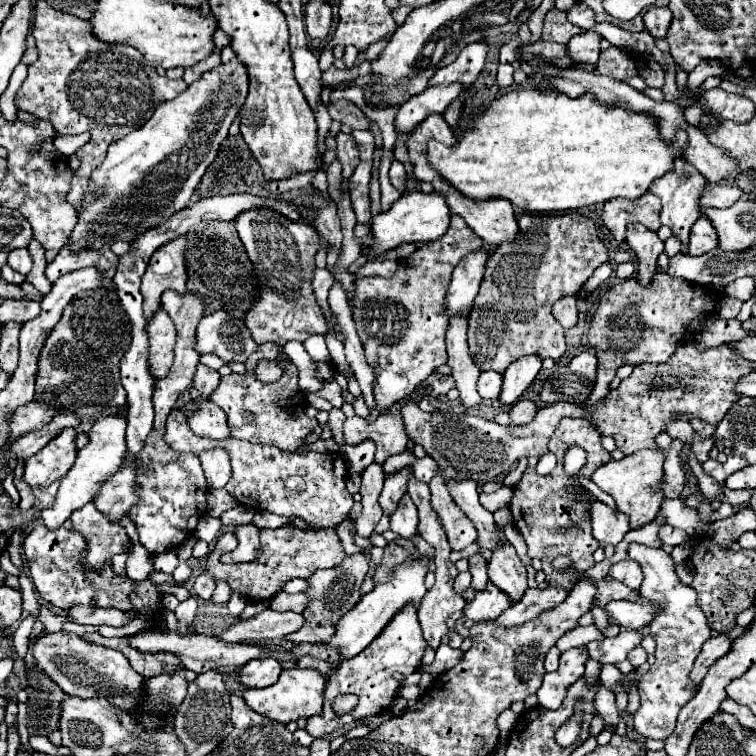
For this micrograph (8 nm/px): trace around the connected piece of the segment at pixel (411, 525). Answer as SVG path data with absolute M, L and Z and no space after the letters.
M406 494L400 500L394 514L390 516L390 530L402 538L412 538L416 534L416 526L418 526L418 510L412 504L410 496Z

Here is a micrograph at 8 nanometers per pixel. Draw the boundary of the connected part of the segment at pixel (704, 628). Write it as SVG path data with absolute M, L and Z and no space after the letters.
M632 542L628 548L628 556L636 558L644 572L644 582L638 592L658 606L658 612L648 626L650 636L656 640L656 662L638 684L642 702L640 710L634 714L634 728L646 738L664 740L674 730L678 712L696 692L696 688L688 684L688 672L692 670L692 664L700 654L702 644L712 636L712 630L706 624L704 612L696 604L694 588L680 584L668 552L664 552L662 548Z

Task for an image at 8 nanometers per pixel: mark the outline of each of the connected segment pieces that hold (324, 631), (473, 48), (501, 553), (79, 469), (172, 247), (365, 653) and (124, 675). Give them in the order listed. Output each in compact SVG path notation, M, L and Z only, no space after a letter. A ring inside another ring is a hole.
M358 554L358 556L348 556L344 560L344 564L336 566L332 570L314 572L314 576L308 578L310 590L306 592L306 594L312 596L312 602L304 610L304 616L308 616L308 620L298 632L288 636L288 640L298 642L298 644L300 642L328 642L332 638L336 620L340 620L340 616L344 616L360 600L360 584L364 580L368 568L370 568L368 556Z
M484 40L468 44L452 64L436 70L436 74L430 78L430 86L450 84L450 82L462 82L462 84L470 86L482 72L488 50L490 50L490 46Z
M500 528L498 538L498 548L492 550L492 558L488 562L488 576L502 592L506 592L512 598L512 602L516 602L524 594L524 588L528 588L526 568Z
M124 414L100 416L94 422L94 426L90 428L88 436L90 436L90 442L78 452L78 458L76 458L74 466L70 468L68 476L62 478L54 504L50 508L42 510L42 522L52 530L60 528L64 524L64 520L68 520L70 514L76 508L88 504L100 492L104 482L120 470L120 464L122 464L124 454L126 454L126 440L124 440L124 436L126 436L126 416Z
M182 234L164 246L160 246L148 264L146 274L142 276L142 296L144 296L144 314L146 320L152 318L152 314L160 306L160 296L164 290L176 290L184 292L188 282L188 264L186 264L186 252L190 250L188 236Z
M410 602L386 624L386 628L370 642L370 646L366 650L362 650L356 658L352 658L348 662L344 660L336 668L336 672L328 678L328 684L324 690L324 708L320 714L308 718L308 724L306 724L308 734L312 738L322 738L322 736L328 736L328 734L340 730L342 726L346 726L354 720L386 712L396 698L396 690L400 686L398 676L408 676L420 668L424 648L426 648L426 640L422 636L422 628L420 628L420 622L416 616L416 606ZM346 692L360 696L360 702L350 714L336 716L332 712L332 700L338 694L346 694Z
M42 632L36 640L28 642L28 648L32 656L36 658L36 666L52 678L66 694L74 694L80 698L96 698L104 696L110 704L116 708L122 708L124 712L136 712L138 700L142 692L144 676L132 670L126 656L118 650L104 648L92 642L82 640L78 634L72 632Z

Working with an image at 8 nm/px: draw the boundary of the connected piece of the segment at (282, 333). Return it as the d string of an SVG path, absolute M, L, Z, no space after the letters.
M270 208L246 210L240 216L236 216L234 224L236 224L238 236L254 264L254 270L256 270L256 276L260 282L260 298L256 300L254 308L250 308L246 314L246 326L252 334L254 342L256 344L274 342L280 348L284 348L284 344L290 340L306 340L312 334L326 334L328 326L326 326L324 314L312 294L312 276L314 276L314 268L316 268L314 254L320 248L320 238L316 234L316 230L312 230L306 222L292 222L286 216L282 216Z

